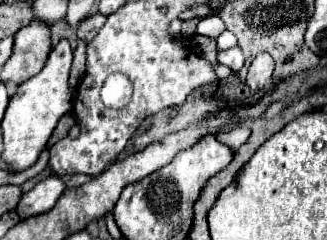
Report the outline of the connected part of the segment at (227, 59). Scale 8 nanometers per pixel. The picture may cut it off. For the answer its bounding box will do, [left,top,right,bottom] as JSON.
[218,47,244,73]

